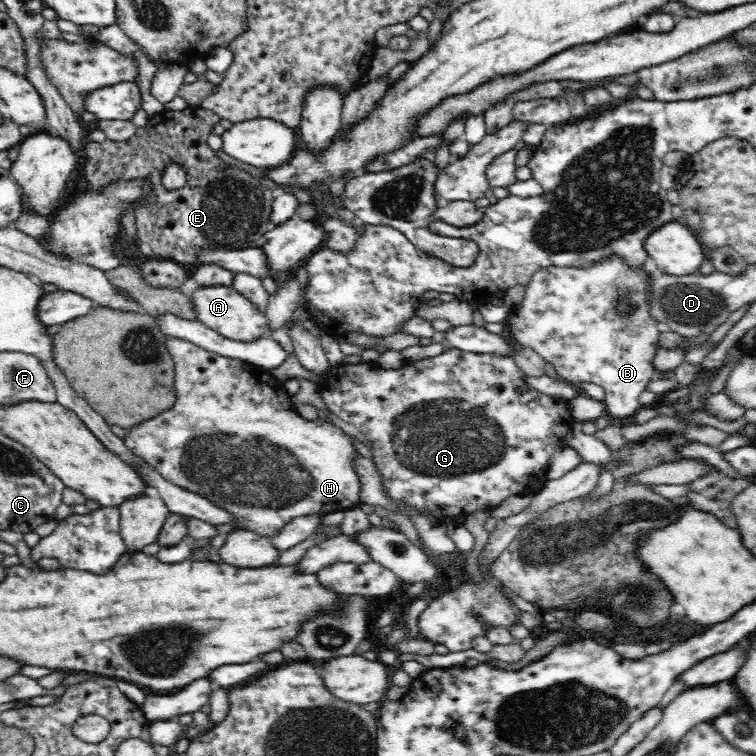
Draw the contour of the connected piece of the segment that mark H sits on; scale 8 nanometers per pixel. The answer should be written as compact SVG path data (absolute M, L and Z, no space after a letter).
M163 336L166 350L172 357L175 373L174 373L174 393L176 393L176 400L168 410L160 412L158 416L144 420L142 424L130 428L124 434L124 442L126 446L152 464L152 466L168 481L181 486L187 491L194 492L203 496L204 498L214 502L214 504L226 508L228 513L236 515L238 523L242 528L260 533L262 536L272 536L274 532L280 531L294 518L302 515L321 514L327 515L331 512L343 512L348 509L358 507L361 500L359 499L359 480L355 473L355 468L351 458L357 453L352 448L347 435L342 429L322 421L308 421L296 412L294 409L291 396L286 392L283 383L276 380L267 369L247 363L246 361L236 360L220 356L215 352L210 352L200 348L200 346L183 340L182 338L175 338L174 336Z

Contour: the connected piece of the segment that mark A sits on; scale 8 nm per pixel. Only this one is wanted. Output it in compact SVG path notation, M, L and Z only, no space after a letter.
M198 286L190 294L190 303L197 321L228 340L250 342L270 335L265 313L254 308L252 302L242 297L232 286Z

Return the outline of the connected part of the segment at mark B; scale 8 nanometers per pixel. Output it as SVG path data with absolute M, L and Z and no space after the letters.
M620 259L599 263L590 269L546 267L534 274L521 306L509 311L508 324L520 343L532 347L551 362L560 379L577 386L580 382L597 384L605 390L606 416L611 419L634 418L641 407L639 397L650 379L656 376L651 361L658 350L661 331L648 314L646 288L649 265L638 273L622 265Z

